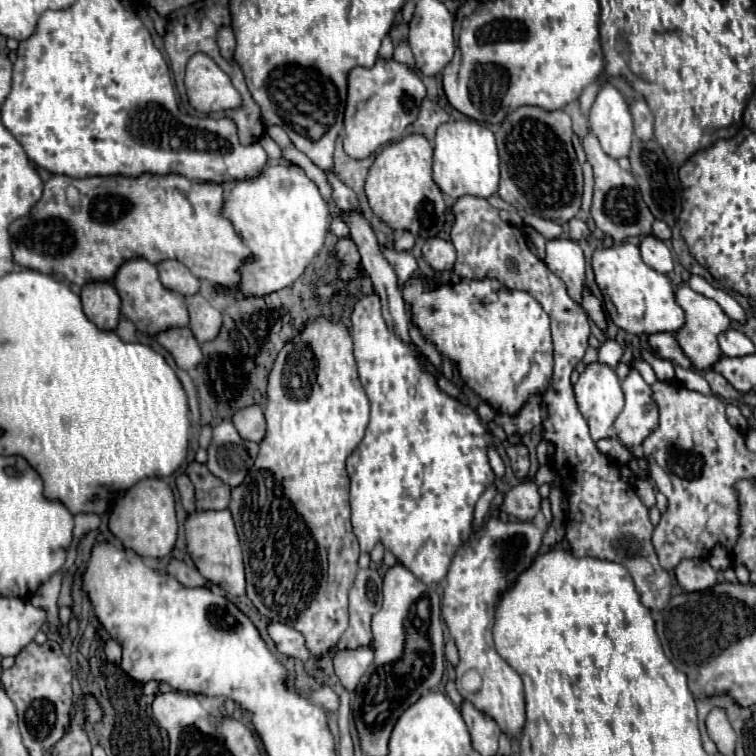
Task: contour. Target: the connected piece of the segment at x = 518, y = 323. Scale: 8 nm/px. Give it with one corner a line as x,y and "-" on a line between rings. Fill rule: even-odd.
413,277
413,279
407,279
407,283
401,287
401,293
403,293
403,299
405,299
405,305
411,307
411,319
413,319
413,325
421,331
421,335
433,343
437,347
437,351
445,357
449,357
457,369
459,369
459,375
461,379
469,385
471,391
475,391
483,401
487,401
495,411
501,411
501,413
517,413
521,409
521,405
527,401
529,395
535,395
535,393
541,393
547,389
549,381
551,381
551,373
553,373
553,345
551,345
551,333
549,333
549,317
547,313
541,309
541,305
525,291
513,291
513,289
507,289
503,287
499,281
493,281
493,279
485,279
485,281
459,281
459,283
435,283
433,285
429,283
433,279
427,279
427,277

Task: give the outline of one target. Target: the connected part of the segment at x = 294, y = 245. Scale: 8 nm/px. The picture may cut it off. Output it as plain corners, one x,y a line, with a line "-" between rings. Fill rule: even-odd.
267,165
257,177
237,181
237,185
231,189
231,193
229,193
227,199
225,199
223,217
227,217
227,219
235,225
235,231
241,233
243,243
245,243
247,247
251,247
251,251
253,251
253,255
255,255
255,261
251,261
251,263
247,263
247,265
241,267
241,275
243,275
243,277
241,277
239,291
241,291
243,295
267,295
267,293
271,293
271,291
279,291
279,289
291,285
295,279
299,279
299,277
303,275
305,267
313,261
313,257
315,257
315,255
319,253
319,249
323,247
323,241
325,241
325,235
327,235
327,225
329,225
329,217
331,217
331,215
329,215
329,207
327,207
327,203
323,201
323,197
321,197
321,193
319,193
317,185
303,173
301,167
297,167
297,165

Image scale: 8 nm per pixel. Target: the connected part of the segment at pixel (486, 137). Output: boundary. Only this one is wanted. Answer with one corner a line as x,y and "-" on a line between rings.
449,121
441,125
435,135
433,181
451,199
475,195
489,199
499,187
499,155
493,131
479,121

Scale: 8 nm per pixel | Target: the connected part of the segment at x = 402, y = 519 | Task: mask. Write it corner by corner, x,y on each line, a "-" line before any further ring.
369,295
363,297
357,305
355,311
351,315
351,335
353,335
353,351
355,351
355,361
359,367
359,379
365,387
365,393
371,401
371,421
369,427
365,431
363,441
359,443
359,447
351,453
351,457
347,459
347,471
349,471
349,479
351,479
351,523
353,523
353,531
359,539
361,551
369,553
377,541
381,541
385,545
385,549
389,549
403,565
407,565
407,569
411,569
411,573
415,573
415,577
419,577
423,583
431,585
431,583
439,583
445,575
447,575
447,567
451,563
451,557
455,555
455,549
467,541
467,537
473,531
473,509
477,499
483,495
483,491
491,485
491,481
495,481
495,475
489,467
489,459
487,459
487,447
491,447
491,433
481,425
479,417
475,415
475,411
463,403
459,403
457,399
449,397
445,391
441,391
435,383
435,379
425,373
421,369
421,363
417,361
417,353
419,349
413,349
409,345
405,345
403,341
399,341
385,325
383,315
381,315
381,301
377,295

